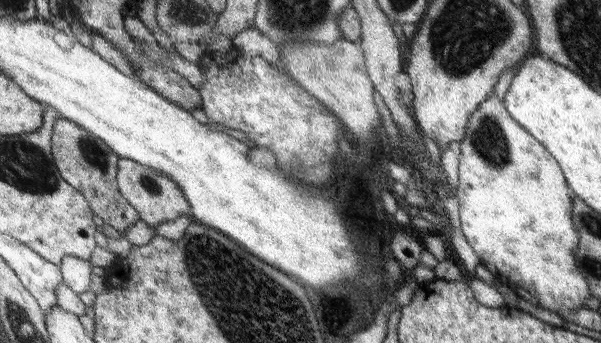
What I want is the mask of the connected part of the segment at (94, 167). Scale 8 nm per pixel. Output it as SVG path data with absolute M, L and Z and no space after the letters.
M60 118L53 125L53 154L61 177L84 195L105 224L124 233L140 220L140 213L137 213L124 195L119 194L116 173L120 157L105 142L93 137L89 130L81 129L75 122Z

